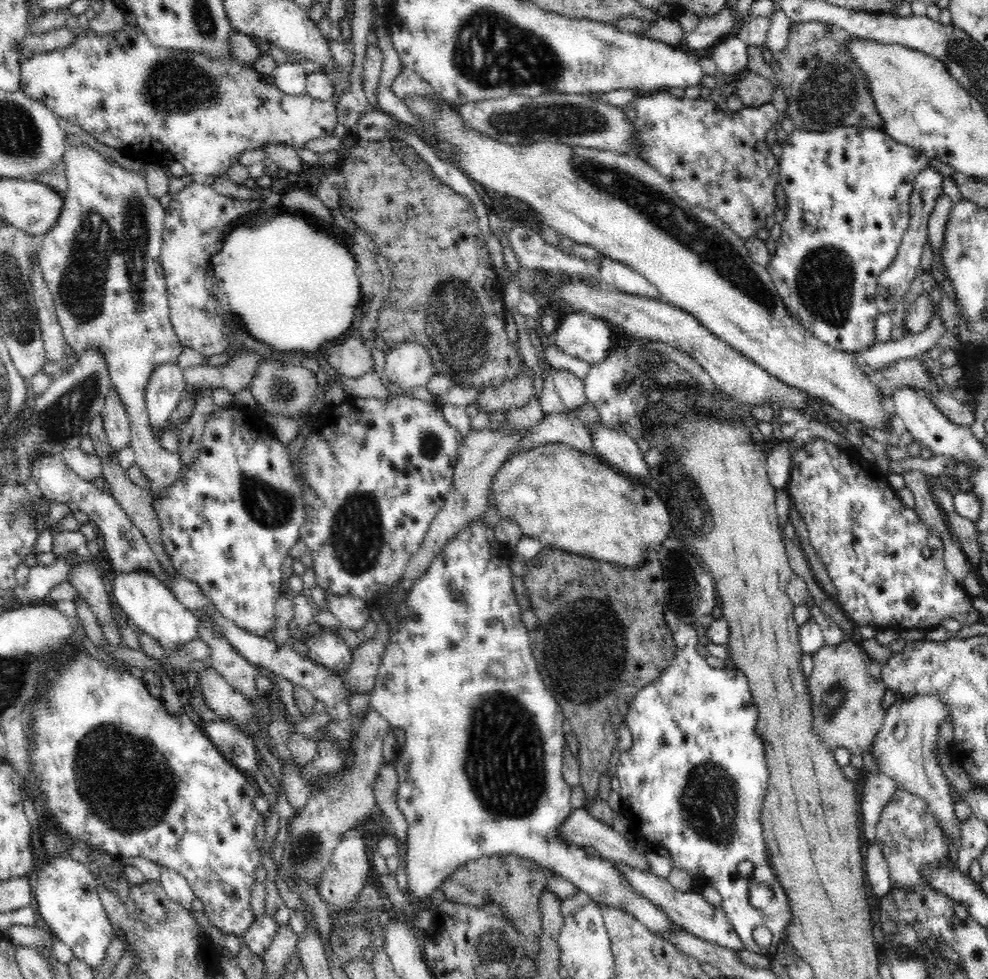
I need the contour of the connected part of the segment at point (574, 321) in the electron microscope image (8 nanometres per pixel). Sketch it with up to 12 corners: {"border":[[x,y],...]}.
{"border":[[569,312],[554,331],[564,354],[591,365],[606,358],[608,320]]}

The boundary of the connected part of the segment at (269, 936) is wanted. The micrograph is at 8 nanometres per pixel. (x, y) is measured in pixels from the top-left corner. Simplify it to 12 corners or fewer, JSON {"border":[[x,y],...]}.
{"border":[[262,913],[241,937],[263,958],[282,928]]}

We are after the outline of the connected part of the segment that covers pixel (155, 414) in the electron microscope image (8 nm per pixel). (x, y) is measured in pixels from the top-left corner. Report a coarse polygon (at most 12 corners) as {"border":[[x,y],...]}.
{"border":[[160,365],[146,390],[153,433],[186,399],[184,371]]}

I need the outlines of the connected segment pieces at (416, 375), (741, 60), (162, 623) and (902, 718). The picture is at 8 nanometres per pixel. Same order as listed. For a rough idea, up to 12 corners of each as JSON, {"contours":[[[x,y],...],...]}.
{"contours":[[[416,341],[392,345],[384,370],[403,388],[426,386],[438,374]],[[733,33],[712,47],[724,75],[747,68],[747,46]],[[150,569],[116,574],[111,597],[177,651],[197,638],[188,611]],[[894,702],[872,742],[879,769],[928,803],[958,847],[961,821],[938,762],[947,706]]]}

